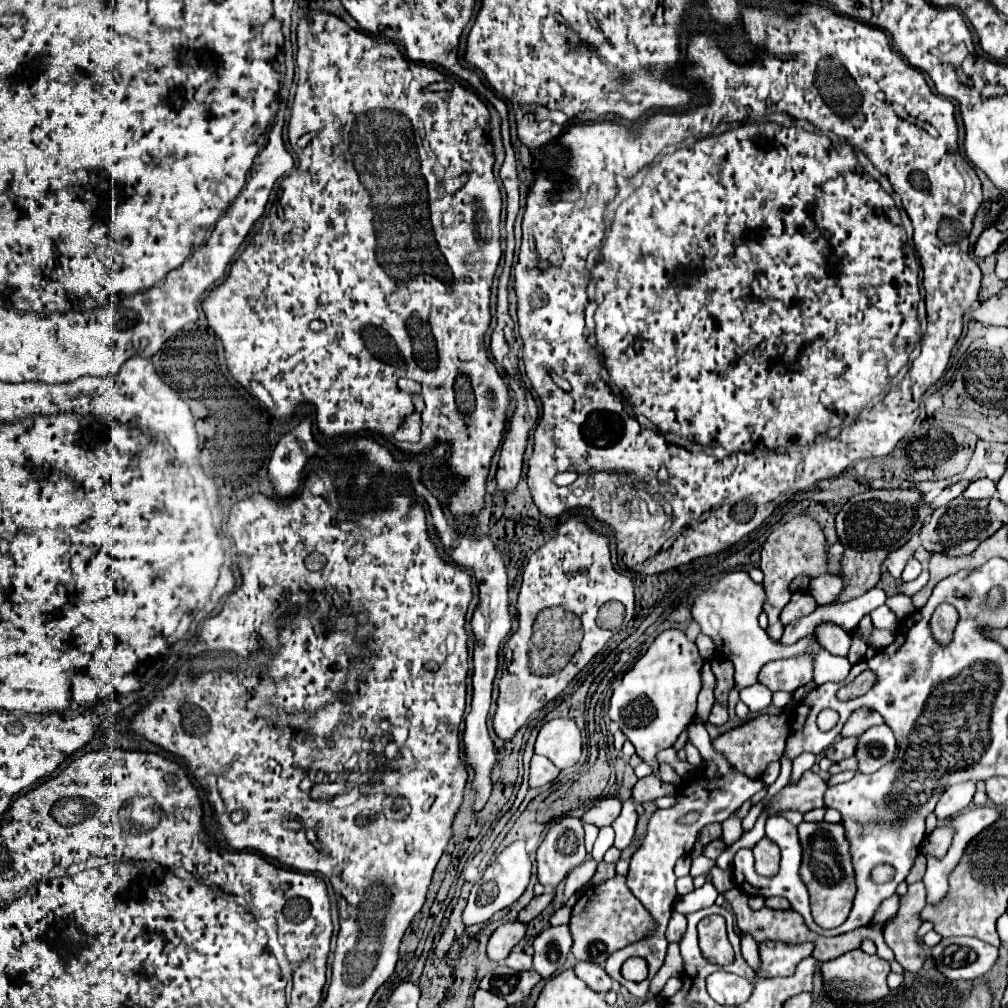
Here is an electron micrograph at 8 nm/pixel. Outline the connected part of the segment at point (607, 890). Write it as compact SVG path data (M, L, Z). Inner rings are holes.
M616 875L610 881L588 887L584 891L584 895L572 907L570 931L574 937L572 955L576 957L576 961L592 961L604 965L604 961L614 951L648 935L648 931L652 931L652 917L648 917L644 905L628 889L626 877Z

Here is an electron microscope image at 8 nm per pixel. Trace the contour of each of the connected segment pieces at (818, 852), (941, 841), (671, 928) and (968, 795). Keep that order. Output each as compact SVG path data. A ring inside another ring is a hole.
M806 823L798 825L798 837L802 845L802 867L800 877L810 893L810 907L814 921L824 929L834 929L842 925L852 909L856 895L856 877L852 867L850 843L846 839L846 829L842 823Z
M936 827L926 837L924 853L926 855L934 855L934 857L942 857L948 851L948 847L950 847L950 837L952 837L952 831L948 831L946 827Z
M672 911L672 917L670 917L670 923L668 923L668 929L666 929L666 939L672 943L672 941L678 941L682 935L684 935L684 927L686 927L686 917L682 913L676 913Z
M966 781L966 783L958 783L952 785L950 789L946 789L936 805L936 815L940 821L946 821L954 815L958 815L960 811L964 811L970 803L972 797L976 793L976 783L974 781Z

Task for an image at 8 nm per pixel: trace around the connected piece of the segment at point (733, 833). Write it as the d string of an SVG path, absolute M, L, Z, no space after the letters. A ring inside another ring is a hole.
M730 817L730 819L726 819L726 821L722 823L722 837L720 837L720 839L722 839L726 845L732 845L734 841L738 841L740 835L742 835L740 819Z

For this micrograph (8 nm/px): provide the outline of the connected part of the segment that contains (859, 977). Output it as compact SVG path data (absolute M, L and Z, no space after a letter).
M862 949L844 953L842 957L838 957L834 961L822 963L824 989L828 989L830 995L836 995L836 999L860 999L860 1001L880 999L882 995L890 993L890 989L886 985L888 973L890 973L888 961L880 959L878 955L866 955Z

